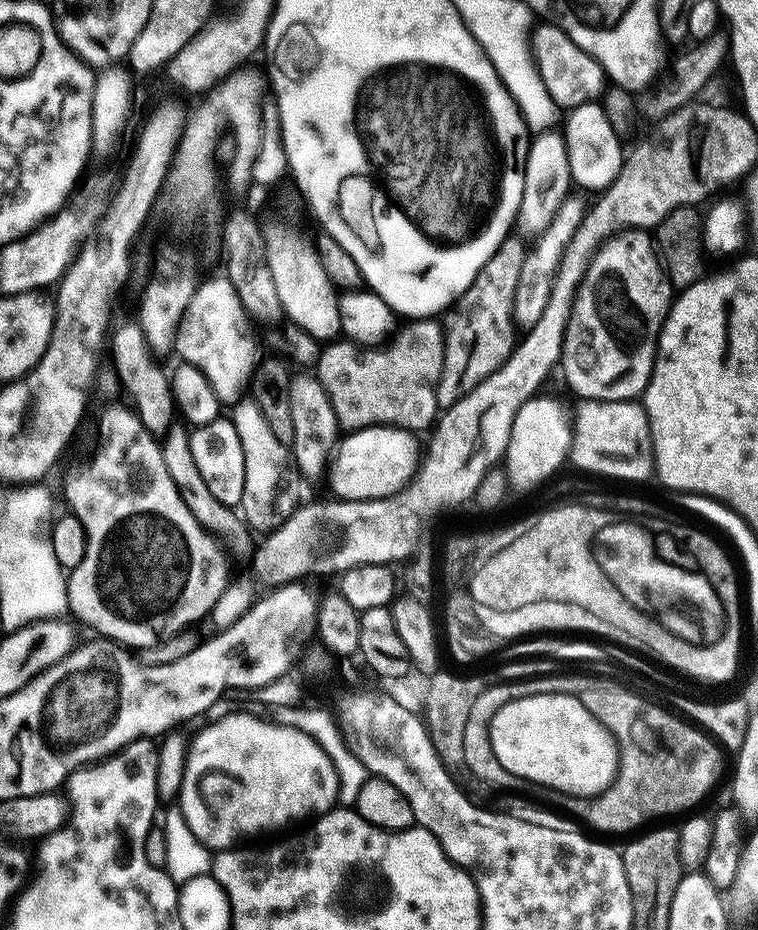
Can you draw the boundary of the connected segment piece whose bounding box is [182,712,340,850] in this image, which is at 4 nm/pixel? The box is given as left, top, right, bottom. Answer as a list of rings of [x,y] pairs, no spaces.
[[[240,712],[218,722],[218,739],[226,752],[228,748],[226,782],[230,786],[222,784],[220,788],[230,790],[230,812],[218,812],[218,820],[214,820],[214,808],[182,810],[186,824],[194,830],[194,838],[208,849],[231,848],[237,842],[247,841],[247,836],[284,828],[291,820],[307,821],[328,812],[337,803],[340,780],[335,766],[322,746],[298,729]]]

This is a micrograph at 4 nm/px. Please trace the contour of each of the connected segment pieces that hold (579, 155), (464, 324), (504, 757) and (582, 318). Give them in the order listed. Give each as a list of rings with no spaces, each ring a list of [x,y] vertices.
[[[593,102],[571,109],[567,113],[568,121],[562,127],[566,154],[569,158],[569,174],[571,183],[584,188],[603,190],[611,186],[614,178],[624,165],[625,149],[620,149],[622,138],[614,132],[614,128],[604,113],[603,103]]]
[[[516,234],[509,235],[500,243],[498,250],[494,250],[486,266],[478,270],[474,282],[447,313],[448,321],[442,324],[447,336],[444,374],[436,383],[436,402],[441,409],[454,406],[454,402],[461,400],[481,380],[497,372],[508,361],[514,347],[514,290],[518,290],[518,278],[522,274],[525,255],[525,241]]]
[[[555,690],[518,698],[502,706],[489,726],[489,742],[493,744],[498,762],[506,770],[520,776],[529,785],[541,784],[541,789],[564,792],[567,796],[587,798],[604,792],[612,785],[620,766],[616,737],[598,722],[598,718],[594,718],[594,714],[590,714],[590,710],[586,710],[586,706],[582,706],[576,695],[567,696]]]
[[[625,230],[607,240],[600,245],[599,252],[592,257],[592,263],[588,265],[588,272],[584,276],[580,288],[576,292],[576,301],[572,304],[570,318],[566,322],[566,330],[562,338],[562,350],[560,351],[559,371],[564,371],[564,380],[577,392],[577,397],[586,400],[631,400],[643,397],[644,387],[648,385],[648,379],[652,373],[652,366],[656,360],[658,345],[660,342],[660,331],[664,325],[664,320],[668,317],[668,309],[672,306],[674,299],[674,289],[668,273],[654,247],[654,240],[647,231]]]

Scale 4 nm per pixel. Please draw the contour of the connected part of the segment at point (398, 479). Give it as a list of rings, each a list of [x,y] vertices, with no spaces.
[[[377,426],[375,428],[357,428],[349,431],[348,436],[339,441],[330,460],[328,480],[332,483],[333,497],[342,500],[377,500],[383,496],[393,496],[405,484],[411,481],[418,467],[418,452],[416,456],[417,437],[407,428],[389,428]]]

